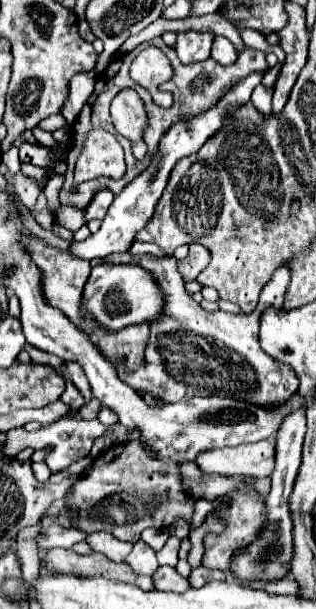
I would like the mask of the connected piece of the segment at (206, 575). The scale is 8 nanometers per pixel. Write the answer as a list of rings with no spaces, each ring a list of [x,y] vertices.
[[[199,566],[199,568],[193,568],[191,570],[191,576],[189,576],[189,584],[193,588],[201,588],[203,584],[211,582],[211,580],[219,580],[219,582],[225,582],[227,580],[227,574],[221,572],[221,570],[209,570],[205,566]]]

